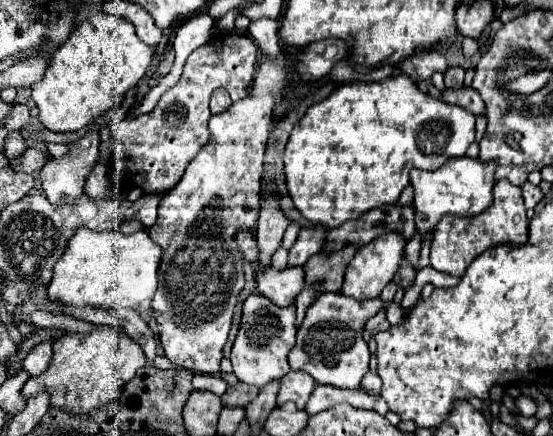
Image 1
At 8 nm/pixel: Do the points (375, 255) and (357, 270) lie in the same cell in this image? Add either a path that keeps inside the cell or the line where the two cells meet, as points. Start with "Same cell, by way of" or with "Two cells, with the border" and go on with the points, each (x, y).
Same cell, by way of (361, 269)

